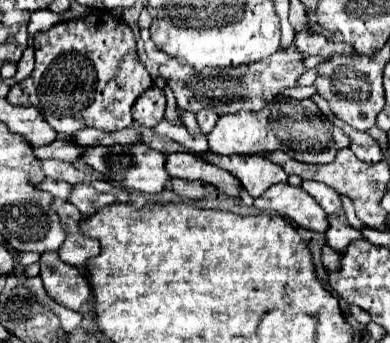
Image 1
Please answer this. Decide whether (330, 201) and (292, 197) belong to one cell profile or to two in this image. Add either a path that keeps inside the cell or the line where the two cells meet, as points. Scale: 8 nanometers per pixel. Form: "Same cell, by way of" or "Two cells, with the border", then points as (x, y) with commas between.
Two cells, with the border (301, 187), (310, 196), (313, 196), (323, 208), (323, 211), (329, 215)

